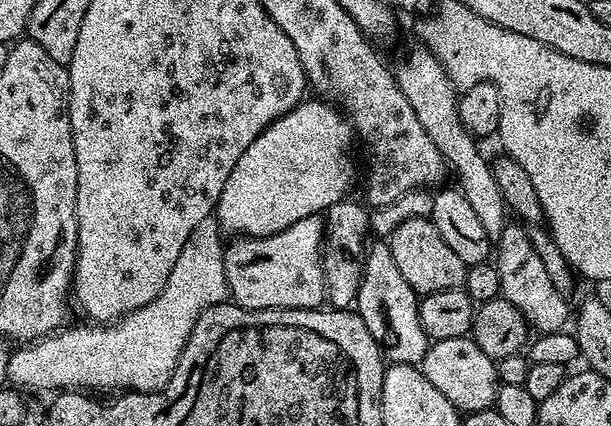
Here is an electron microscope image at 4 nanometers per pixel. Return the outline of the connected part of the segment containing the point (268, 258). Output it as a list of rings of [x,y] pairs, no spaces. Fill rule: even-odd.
[[[316,213],[282,233],[242,237],[225,245],[225,274],[232,304],[244,309],[315,309],[326,304],[321,242],[325,218]]]

